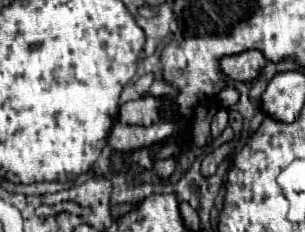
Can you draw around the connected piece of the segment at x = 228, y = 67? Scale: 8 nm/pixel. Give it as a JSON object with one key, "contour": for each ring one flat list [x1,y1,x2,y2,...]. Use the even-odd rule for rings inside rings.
{"contour":[[247,50,247,52,235,54,235,56,225,56,221,60,221,70,231,80,251,82,251,80,255,80,259,76,259,68,263,70,265,64,267,64,267,60,263,58,263,52]]}

